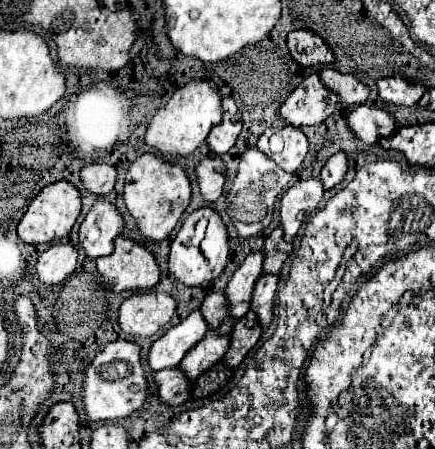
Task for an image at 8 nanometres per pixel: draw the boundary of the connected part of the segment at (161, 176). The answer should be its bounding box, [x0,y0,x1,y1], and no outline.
[123,153,191,241]

